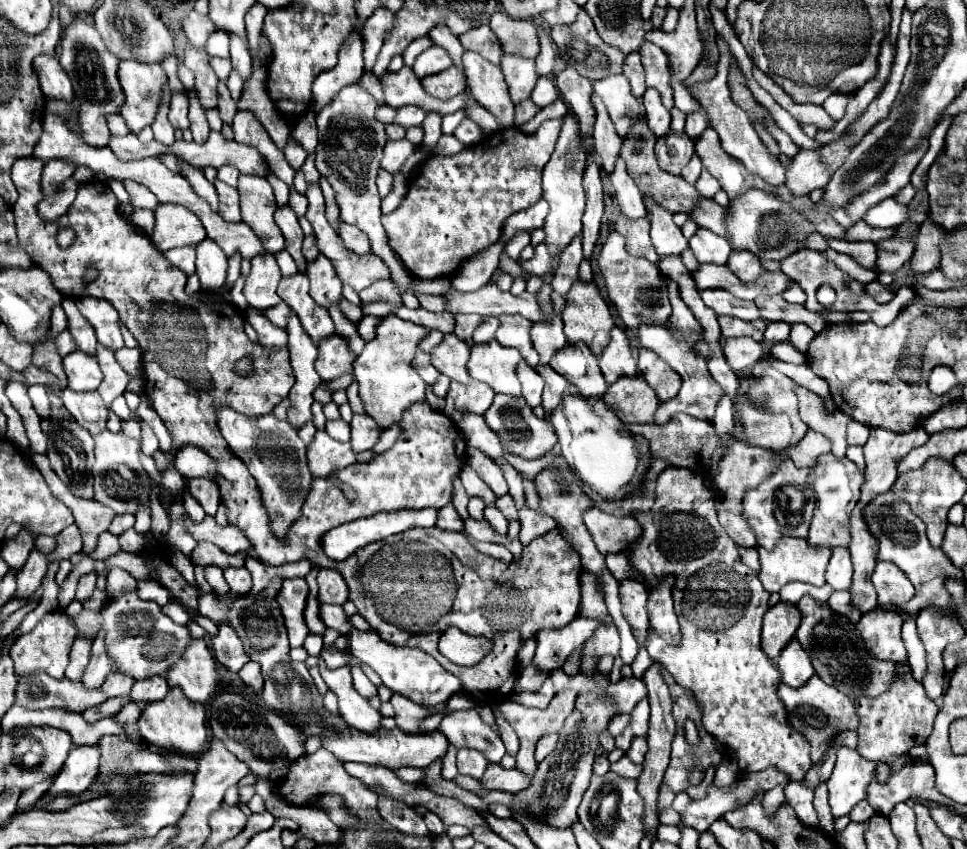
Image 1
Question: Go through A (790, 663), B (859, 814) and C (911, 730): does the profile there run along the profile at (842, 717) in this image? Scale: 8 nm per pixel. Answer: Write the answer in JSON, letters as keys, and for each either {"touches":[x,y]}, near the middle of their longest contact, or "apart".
{"A":{"touches":[797,686]},"B":"apart","C":{"touches":[856,714]}}

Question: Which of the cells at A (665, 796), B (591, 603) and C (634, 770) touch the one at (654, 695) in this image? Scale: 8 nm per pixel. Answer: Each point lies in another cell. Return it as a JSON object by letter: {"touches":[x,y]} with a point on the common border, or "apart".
{"A":{"touches":[657,796]},"B":"apart","C":{"touches":[641,772]}}

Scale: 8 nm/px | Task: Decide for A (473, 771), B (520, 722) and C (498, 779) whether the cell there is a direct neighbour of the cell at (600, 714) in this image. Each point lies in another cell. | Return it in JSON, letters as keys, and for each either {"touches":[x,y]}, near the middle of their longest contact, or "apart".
{"A":{"touches":[469,776]},"B":{"touches":[566,717]},"C":{"touches":[505,791]}}

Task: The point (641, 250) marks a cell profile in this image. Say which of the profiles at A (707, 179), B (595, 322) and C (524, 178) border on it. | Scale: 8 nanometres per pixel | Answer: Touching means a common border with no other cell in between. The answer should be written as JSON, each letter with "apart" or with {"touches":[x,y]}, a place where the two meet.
{"A":"apart","B":"apart","C":"apart"}

